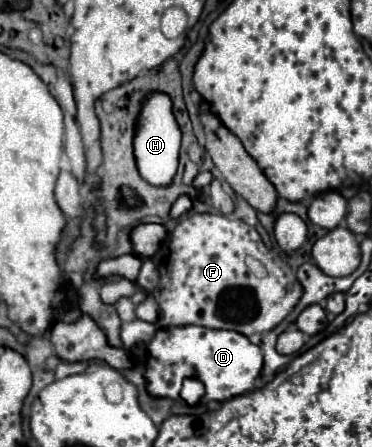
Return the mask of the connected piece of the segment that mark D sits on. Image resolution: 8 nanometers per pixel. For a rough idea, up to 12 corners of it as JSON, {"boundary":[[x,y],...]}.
{"boundary":[[159,327],[143,377],[177,401],[195,375],[205,401],[253,389],[261,349],[237,331]]}

